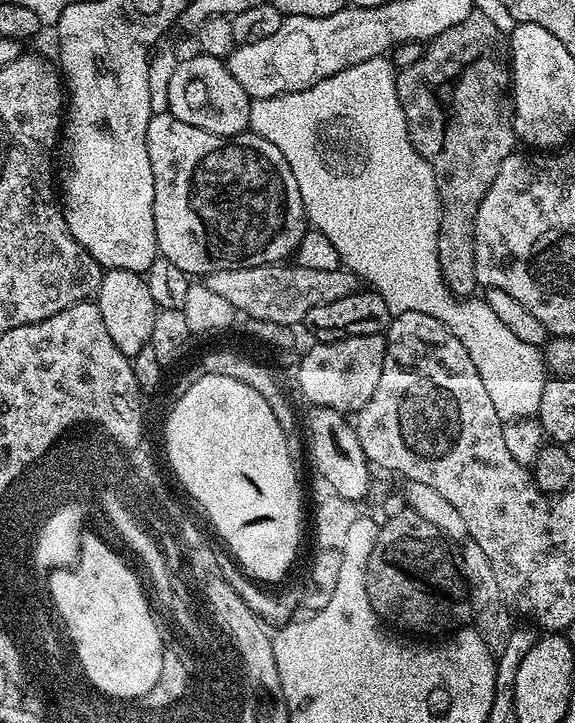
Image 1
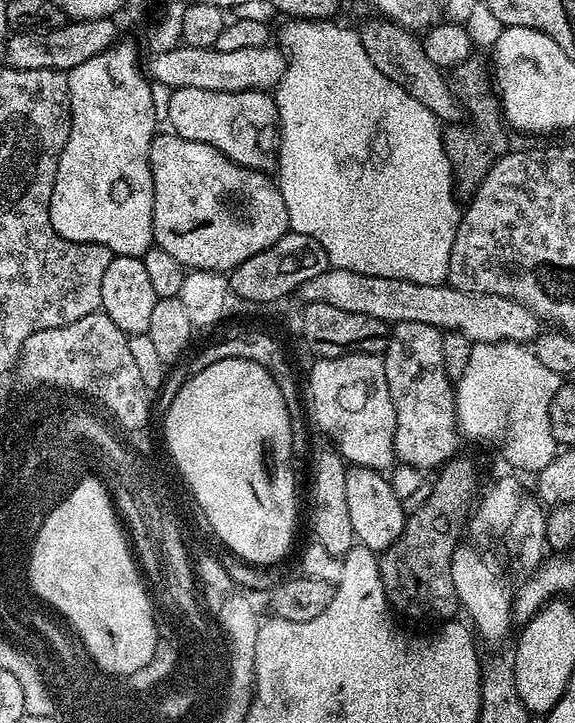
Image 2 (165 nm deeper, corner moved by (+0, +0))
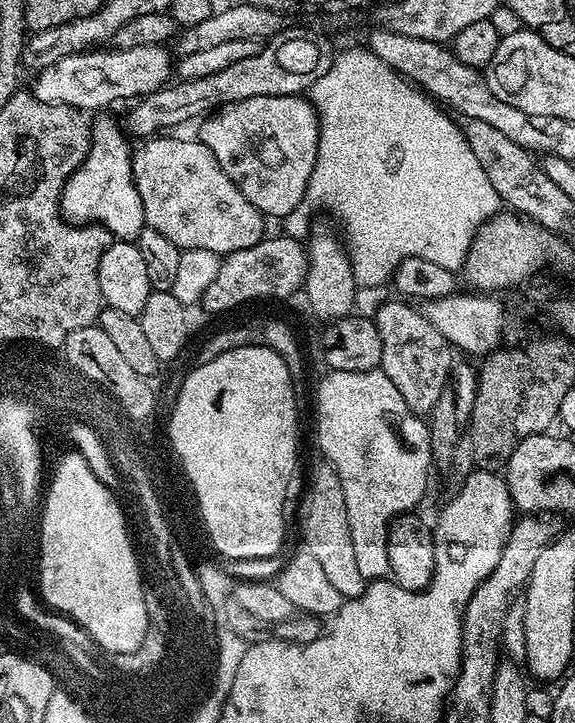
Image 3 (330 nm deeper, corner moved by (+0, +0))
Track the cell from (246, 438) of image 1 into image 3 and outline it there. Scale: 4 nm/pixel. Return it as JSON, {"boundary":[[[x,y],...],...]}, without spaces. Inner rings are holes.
{"boundary":[[[266,346],[236,348],[208,364],[197,363],[192,373],[184,380],[180,393],[176,396],[176,405],[172,408],[172,417],[168,420],[168,440],[180,447],[182,463],[188,464],[190,478],[196,480],[198,498],[204,503],[202,518],[205,520],[204,532],[212,539],[212,544],[223,555],[232,559],[260,559],[263,556],[274,556],[281,551],[280,543],[284,540],[284,499],[288,496],[288,483],[296,472],[296,431],[300,424],[296,421],[296,403],[298,397],[292,385],[290,370],[282,358]]]}

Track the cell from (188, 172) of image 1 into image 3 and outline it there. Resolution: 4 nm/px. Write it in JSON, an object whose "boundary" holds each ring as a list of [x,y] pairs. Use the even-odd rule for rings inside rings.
{"boundary":[[[160,134],[155,138],[145,139],[141,143],[144,145],[138,150],[135,149],[132,158],[132,177],[136,182],[138,194],[142,198],[145,225],[158,230],[158,234],[170,238],[170,242],[174,242],[174,246],[178,246],[181,250],[185,248],[206,250],[210,247],[208,232],[214,231],[215,228],[220,231],[218,248],[224,254],[246,250],[265,239],[266,217],[264,213],[259,212],[247,200],[242,190],[238,190],[238,186],[234,186],[234,182],[222,170],[222,166],[218,166],[212,151],[199,139],[175,140],[172,136],[175,135]]]}

